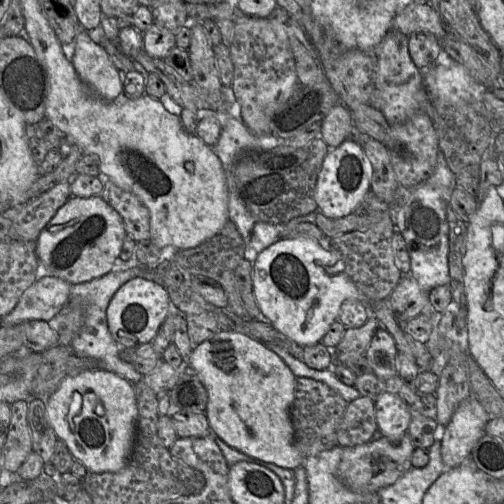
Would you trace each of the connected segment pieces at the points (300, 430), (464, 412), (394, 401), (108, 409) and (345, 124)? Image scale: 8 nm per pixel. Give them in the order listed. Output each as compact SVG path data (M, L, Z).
M296 377L290 418L294 428L294 443L304 458L339 446L337 433L347 406L348 402L325 383L310 378Z
M473 396L463 401L450 422L438 433L445 469L456 468L470 457L473 447L485 434L489 416Z
M385 390L375 400L375 415L382 437L398 440L408 429L411 413L402 400L394 392Z
M87 369L80 371L76 375L66 376L50 394L50 396L46 398L46 413L58 439L65 442L69 451L75 458L75 461L80 461L87 468L88 472L118 472L126 466L132 453L138 421L138 406L135 395L135 387L129 380L126 380L114 372L103 369Z
M338 103L321 122L321 138L329 147L338 147L348 138L353 126L350 109Z

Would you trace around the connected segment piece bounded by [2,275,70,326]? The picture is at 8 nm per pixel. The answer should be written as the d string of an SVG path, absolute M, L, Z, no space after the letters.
M57 277L37 278L20 297L14 309L2 317L2 326L15 326L32 320L49 321L69 301L70 285Z

